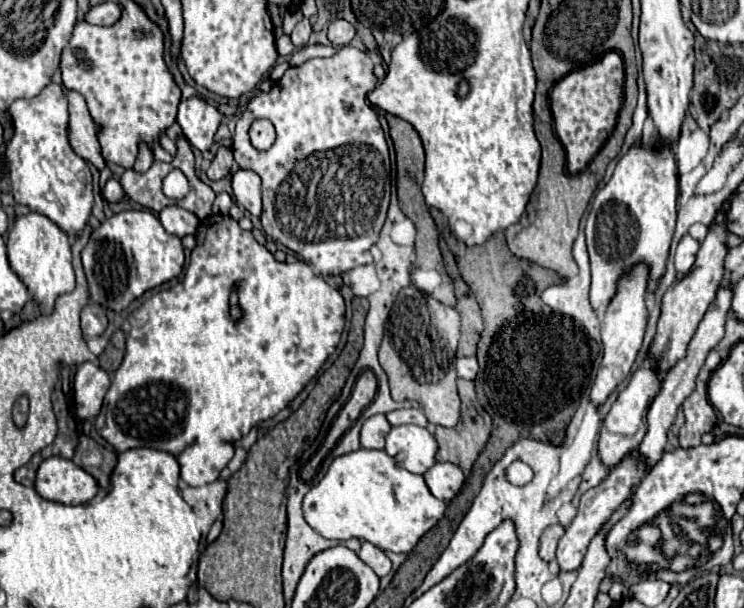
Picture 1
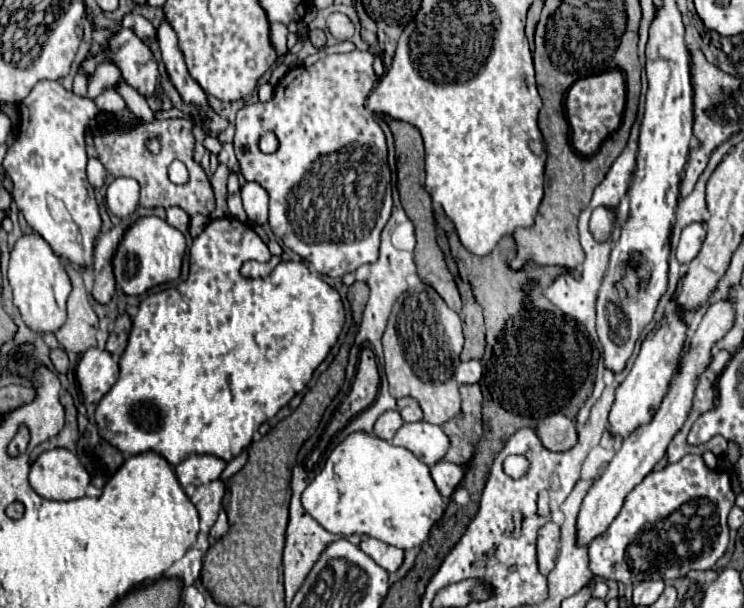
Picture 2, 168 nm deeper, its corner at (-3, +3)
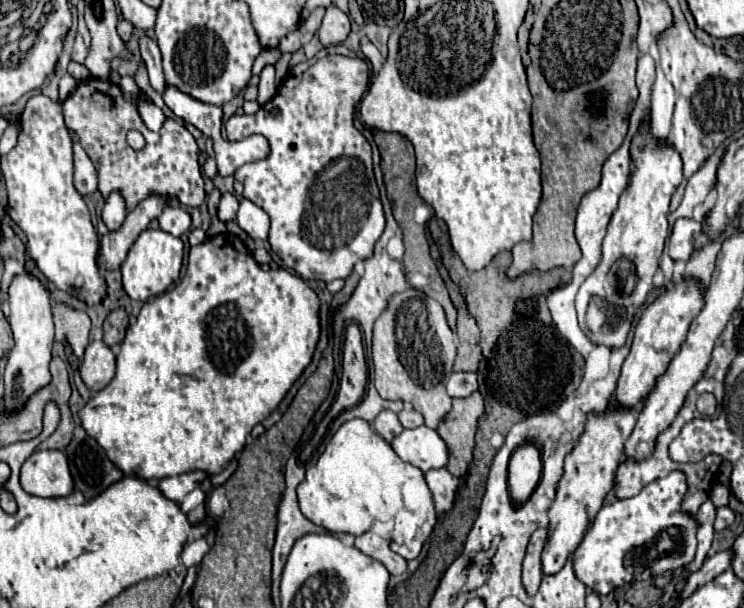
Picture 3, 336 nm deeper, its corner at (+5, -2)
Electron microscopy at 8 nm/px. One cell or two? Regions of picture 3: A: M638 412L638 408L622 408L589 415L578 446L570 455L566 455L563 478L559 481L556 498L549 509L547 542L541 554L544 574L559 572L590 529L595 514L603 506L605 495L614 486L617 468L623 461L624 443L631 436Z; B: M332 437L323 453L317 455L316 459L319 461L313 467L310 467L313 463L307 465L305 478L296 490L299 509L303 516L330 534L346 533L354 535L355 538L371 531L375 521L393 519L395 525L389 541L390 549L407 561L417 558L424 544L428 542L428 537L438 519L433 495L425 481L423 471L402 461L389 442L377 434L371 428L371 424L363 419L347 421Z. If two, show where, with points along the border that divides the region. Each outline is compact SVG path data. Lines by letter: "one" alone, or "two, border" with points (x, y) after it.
A: one
B: one

